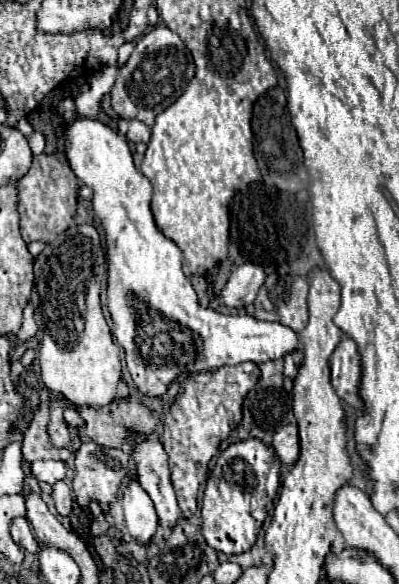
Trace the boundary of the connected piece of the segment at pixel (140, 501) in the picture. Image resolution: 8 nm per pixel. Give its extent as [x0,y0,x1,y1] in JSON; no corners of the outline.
[123,475,159,545]

